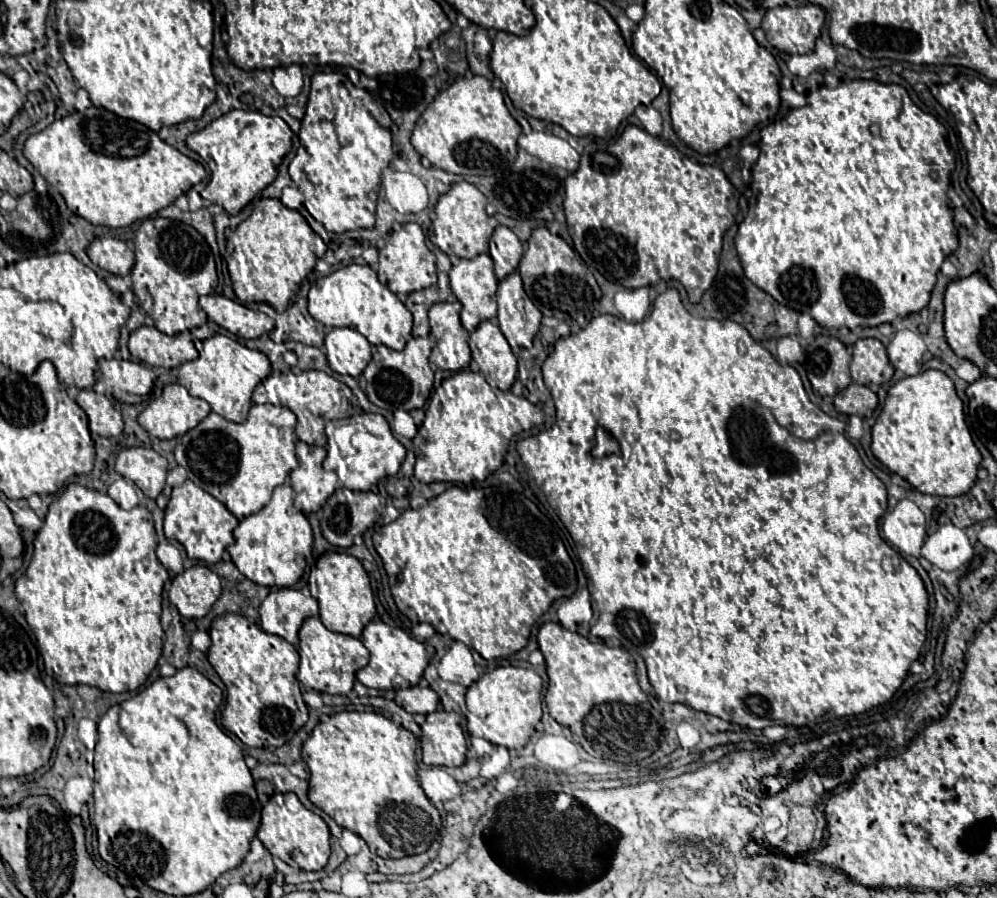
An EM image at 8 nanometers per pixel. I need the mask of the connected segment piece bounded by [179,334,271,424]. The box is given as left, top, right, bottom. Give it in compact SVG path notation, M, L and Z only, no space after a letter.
M223 334L207 338L203 342L203 352L199 354L199 358L179 366L179 376L183 378L185 388L189 390L191 396L207 400L215 414L239 424L247 420L249 408L253 406L251 402L253 388L261 380L265 380L269 372L271 372L271 364L265 354L257 350L249 350L247 346Z

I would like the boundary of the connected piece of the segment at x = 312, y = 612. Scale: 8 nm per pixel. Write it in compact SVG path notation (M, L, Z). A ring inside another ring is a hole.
M277 588L261 602L259 616L261 628L267 634L281 636L293 646L299 646L299 628L305 618L319 616L319 606L313 596L307 596L301 590Z

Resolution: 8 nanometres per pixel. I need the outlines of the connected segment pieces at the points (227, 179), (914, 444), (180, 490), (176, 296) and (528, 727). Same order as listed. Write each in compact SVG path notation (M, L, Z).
M231 110L201 132L193 132L187 138L187 146L197 152L211 168L211 180L201 196L213 204L219 204L229 214L239 214L265 186L277 178L277 168L271 158L283 158L291 150L293 132L277 116L265 116L251 110Z
M925 370L917 376L903 378L889 388L885 406L873 426L871 450L879 462L883 462L891 472L905 478L913 488L917 488L923 494L935 494L935 496L965 494L975 484L981 462L981 454L975 448L969 428L965 424L963 402L955 392L953 380L939 370Z
M187 480L183 486L173 488L169 504L165 508L165 536L167 540L177 540L185 546L191 560L203 560L215 564L223 558L223 552L235 542L233 530L237 528L237 518L209 492Z
M161 216L147 218L135 236L135 266L131 270L133 292L139 298L141 308L153 318L155 328L167 336L183 330L197 328L207 322L207 316L199 312L199 292L215 290L217 272L215 260L205 238L189 224L167 220Z
M515 666L495 668L467 688L467 730L471 736L485 738L491 744L521 750L535 732L535 724L542 718L542 700L543 680L535 670Z

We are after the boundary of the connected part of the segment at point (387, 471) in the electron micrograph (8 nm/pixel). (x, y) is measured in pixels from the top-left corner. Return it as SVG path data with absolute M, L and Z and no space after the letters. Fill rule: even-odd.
M359 414L353 416L351 422L355 422L359 428L357 432L357 446L355 446L355 454L351 456L343 456L339 446L335 444L333 438L333 430L329 428L329 444L327 444L327 458L323 462L325 470L333 470L339 480L343 482L343 486L347 486L349 490L369 490L373 484L377 484L381 478L385 476L393 476L399 472L403 460L405 460L405 446L391 434L387 420L381 414Z

